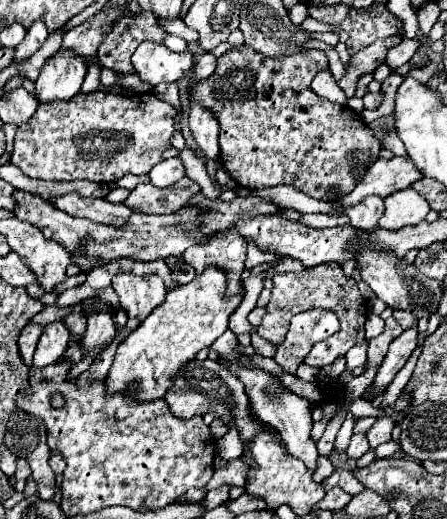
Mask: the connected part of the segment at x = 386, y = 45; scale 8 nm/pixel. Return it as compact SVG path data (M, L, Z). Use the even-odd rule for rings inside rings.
M380 39L374 45L369 45L360 50L360 53L352 56L352 63L346 67L346 75L338 81L346 97L354 97L356 93L356 83L362 73L372 73L374 69L380 66L380 61L386 57L388 49L398 43L390 43L390 39Z

